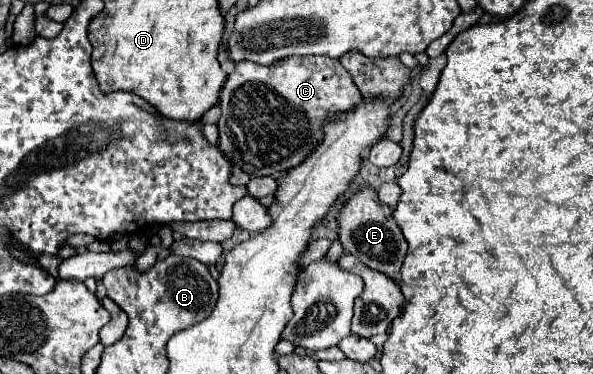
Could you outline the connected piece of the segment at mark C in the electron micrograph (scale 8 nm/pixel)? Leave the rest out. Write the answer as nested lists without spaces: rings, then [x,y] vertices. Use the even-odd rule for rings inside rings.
[[[291,56],[271,66],[239,62],[219,96],[219,150],[251,176],[275,176],[305,160],[321,140],[321,126],[331,114],[349,110],[361,100],[361,92],[339,60]]]

